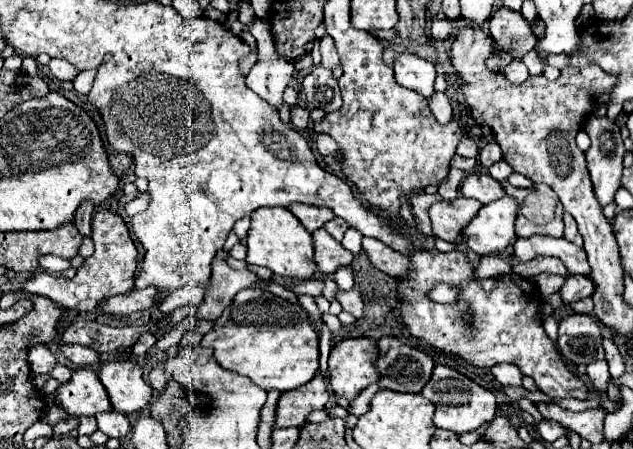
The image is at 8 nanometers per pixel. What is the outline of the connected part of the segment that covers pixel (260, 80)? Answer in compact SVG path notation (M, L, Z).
M257 17L251 23L249 33L257 41L257 63L245 77L245 83L267 103L279 107L283 103L281 97L287 83L291 81L295 73L295 67L293 63L287 63L287 59L279 59L279 55L275 55L275 45L271 43L269 23L265 19Z

